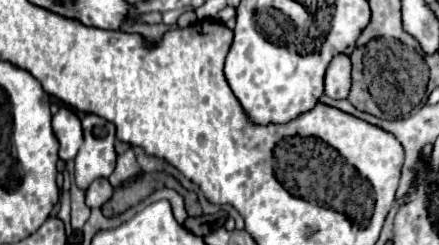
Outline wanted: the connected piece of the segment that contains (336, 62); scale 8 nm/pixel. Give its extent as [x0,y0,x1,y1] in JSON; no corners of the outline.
[324,55,350,99]

